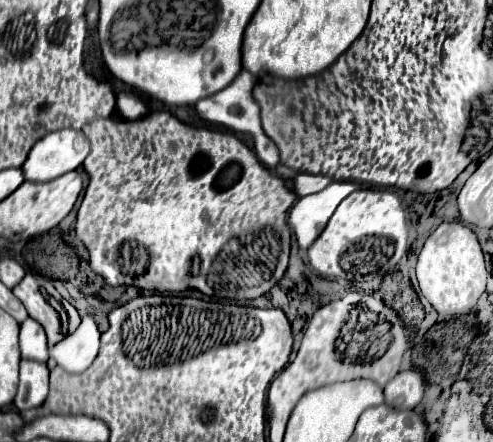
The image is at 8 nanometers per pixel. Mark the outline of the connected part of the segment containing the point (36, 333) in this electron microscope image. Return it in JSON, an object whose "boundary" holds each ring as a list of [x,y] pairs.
{"boundary":[[[25,319],[21,323],[19,345],[21,345],[23,359],[33,359],[33,361],[41,361],[41,363],[45,363],[49,359],[45,331],[35,319]]]}

